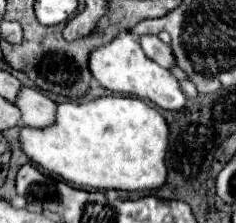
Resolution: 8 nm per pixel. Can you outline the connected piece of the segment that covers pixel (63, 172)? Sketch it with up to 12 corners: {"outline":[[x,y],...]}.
{"outline":[[137,97],[57,103],[23,153],[77,187],[165,183],[167,123]]}

